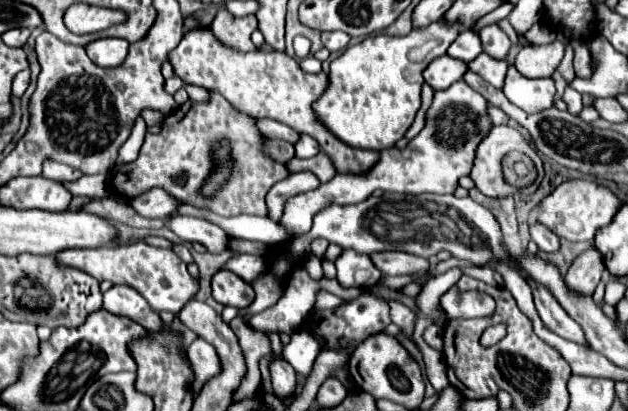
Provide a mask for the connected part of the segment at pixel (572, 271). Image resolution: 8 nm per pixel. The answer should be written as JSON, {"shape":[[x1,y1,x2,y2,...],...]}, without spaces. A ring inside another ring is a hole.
{"shape":[[588,248,584,254,580,254,572,266,568,268,566,276,564,276,564,282,568,286,568,290,572,290,574,294,582,294,582,296,588,296,588,294,594,294,600,278,602,278,602,256,594,250,594,248]]}

